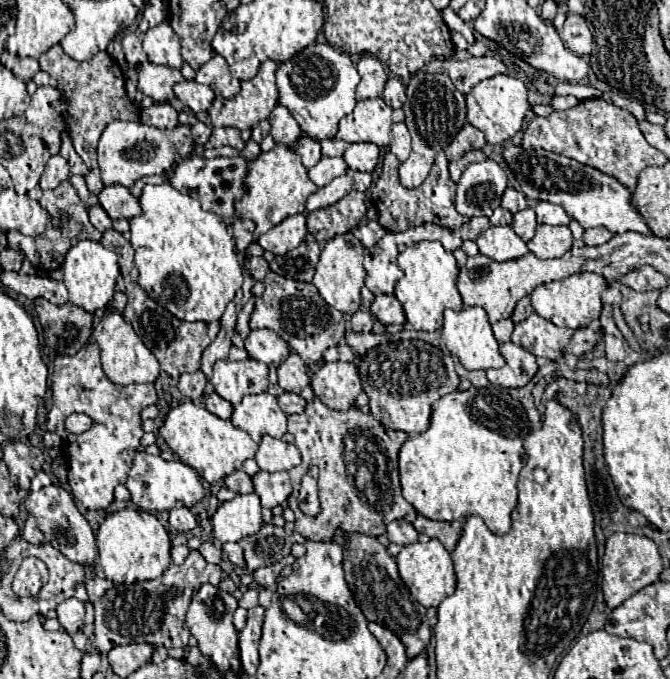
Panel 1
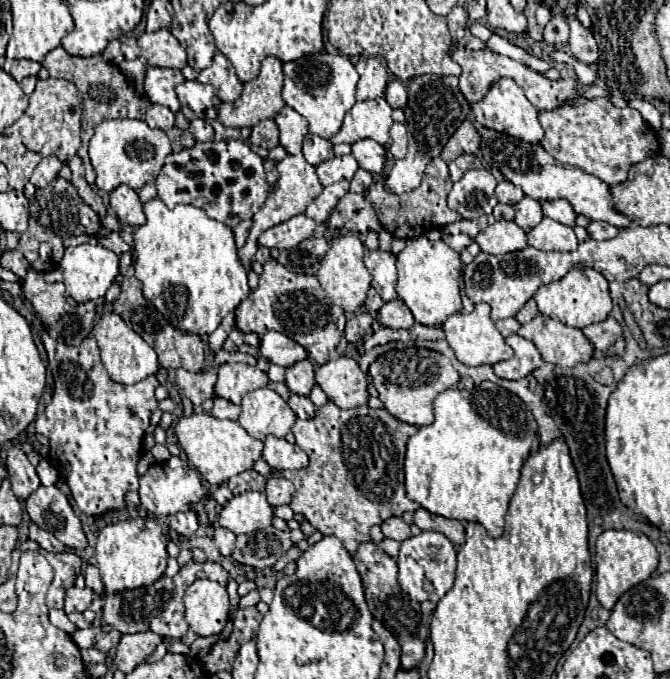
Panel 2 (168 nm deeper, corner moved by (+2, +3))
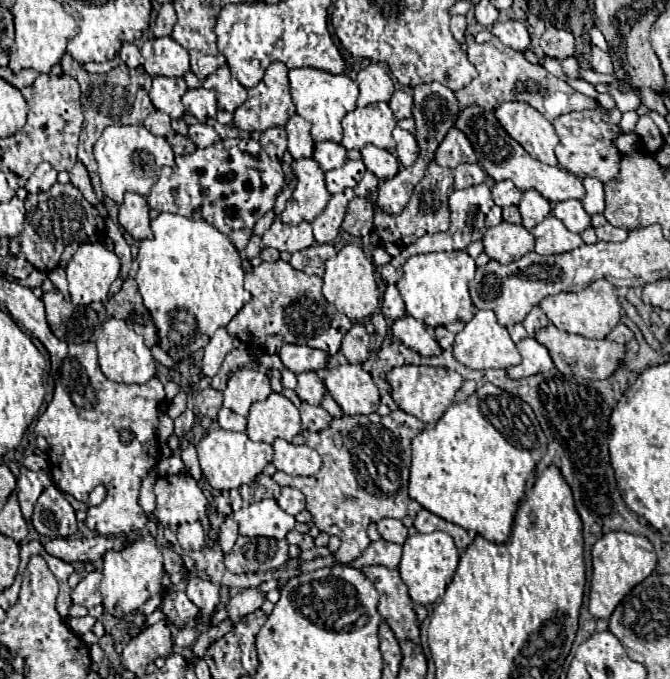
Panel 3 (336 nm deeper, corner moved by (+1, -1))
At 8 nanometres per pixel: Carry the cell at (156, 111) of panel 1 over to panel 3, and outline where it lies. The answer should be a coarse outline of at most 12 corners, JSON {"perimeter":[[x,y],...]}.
{"perimeter":[[162,111],[150,113],[144,121],[152,135],[172,141],[176,133],[170,117]]}

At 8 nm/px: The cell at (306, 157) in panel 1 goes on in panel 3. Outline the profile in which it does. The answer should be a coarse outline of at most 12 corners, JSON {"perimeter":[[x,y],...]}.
{"perimeter":[[332,141],[314,147],[322,171],[346,163],[346,149]]}

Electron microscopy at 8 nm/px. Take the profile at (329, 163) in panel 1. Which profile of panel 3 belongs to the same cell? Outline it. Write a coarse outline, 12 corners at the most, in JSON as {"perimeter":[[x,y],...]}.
{"perimeter":[[360,159],[326,171],[326,187],[338,193],[366,173]]}

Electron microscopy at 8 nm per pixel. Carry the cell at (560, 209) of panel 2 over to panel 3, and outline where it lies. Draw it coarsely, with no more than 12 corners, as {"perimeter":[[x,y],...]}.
{"perimeter":[[576,199],[556,203],[552,215],[572,233],[590,227],[590,215]]}

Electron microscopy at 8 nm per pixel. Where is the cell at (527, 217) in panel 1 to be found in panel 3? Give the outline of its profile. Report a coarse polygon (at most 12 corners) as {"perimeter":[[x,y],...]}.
{"perimeter":[[524,191],[518,209],[530,231],[550,213],[538,191]]}

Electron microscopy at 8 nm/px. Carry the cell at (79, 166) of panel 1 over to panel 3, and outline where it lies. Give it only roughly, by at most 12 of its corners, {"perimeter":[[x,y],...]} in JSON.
{"perimeter":[[80,161],[70,171],[70,183],[82,191],[92,205],[100,203],[94,195],[90,177]]}

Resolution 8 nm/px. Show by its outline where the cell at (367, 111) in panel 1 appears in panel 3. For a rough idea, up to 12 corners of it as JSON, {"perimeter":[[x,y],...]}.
{"perimeter":[[388,103],[356,107],[342,119],[344,149],[372,143],[394,151]]}

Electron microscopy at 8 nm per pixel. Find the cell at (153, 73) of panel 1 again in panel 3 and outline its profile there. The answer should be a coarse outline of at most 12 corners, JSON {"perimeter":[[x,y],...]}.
{"perimeter":[[154,77],[150,101],[172,119],[184,115],[182,77]]}

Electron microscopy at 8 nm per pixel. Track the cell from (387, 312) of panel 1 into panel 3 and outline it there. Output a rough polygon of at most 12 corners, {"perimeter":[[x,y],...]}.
{"perimeter":[[404,315],[392,323],[392,333],[420,355],[442,351],[434,329]]}

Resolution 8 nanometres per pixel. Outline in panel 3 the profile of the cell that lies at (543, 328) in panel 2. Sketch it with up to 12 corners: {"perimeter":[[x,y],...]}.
{"perimeter":[[552,323],[532,337],[562,375],[610,377],[624,345]]}

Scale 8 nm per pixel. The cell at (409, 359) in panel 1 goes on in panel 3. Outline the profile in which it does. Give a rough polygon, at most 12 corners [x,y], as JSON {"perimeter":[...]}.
{"perimeter":[[446,367],[386,373],[394,403],[434,425],[464,379]]}

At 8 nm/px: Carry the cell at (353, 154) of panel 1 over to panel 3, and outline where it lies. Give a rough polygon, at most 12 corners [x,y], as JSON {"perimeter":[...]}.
{"perimeter":[[366,145],[366,169],[378,179],[398,173],[400,163],[390,151]]}

